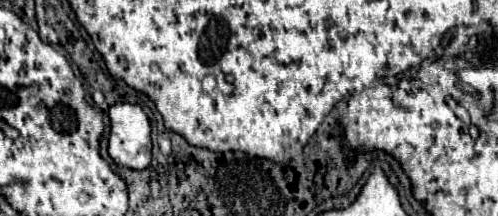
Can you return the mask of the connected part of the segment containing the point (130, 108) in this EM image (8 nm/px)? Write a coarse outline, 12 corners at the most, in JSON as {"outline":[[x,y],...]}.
{"outline":[[139,105],[109,109],[109,155],[151,163],[151,123]]}

